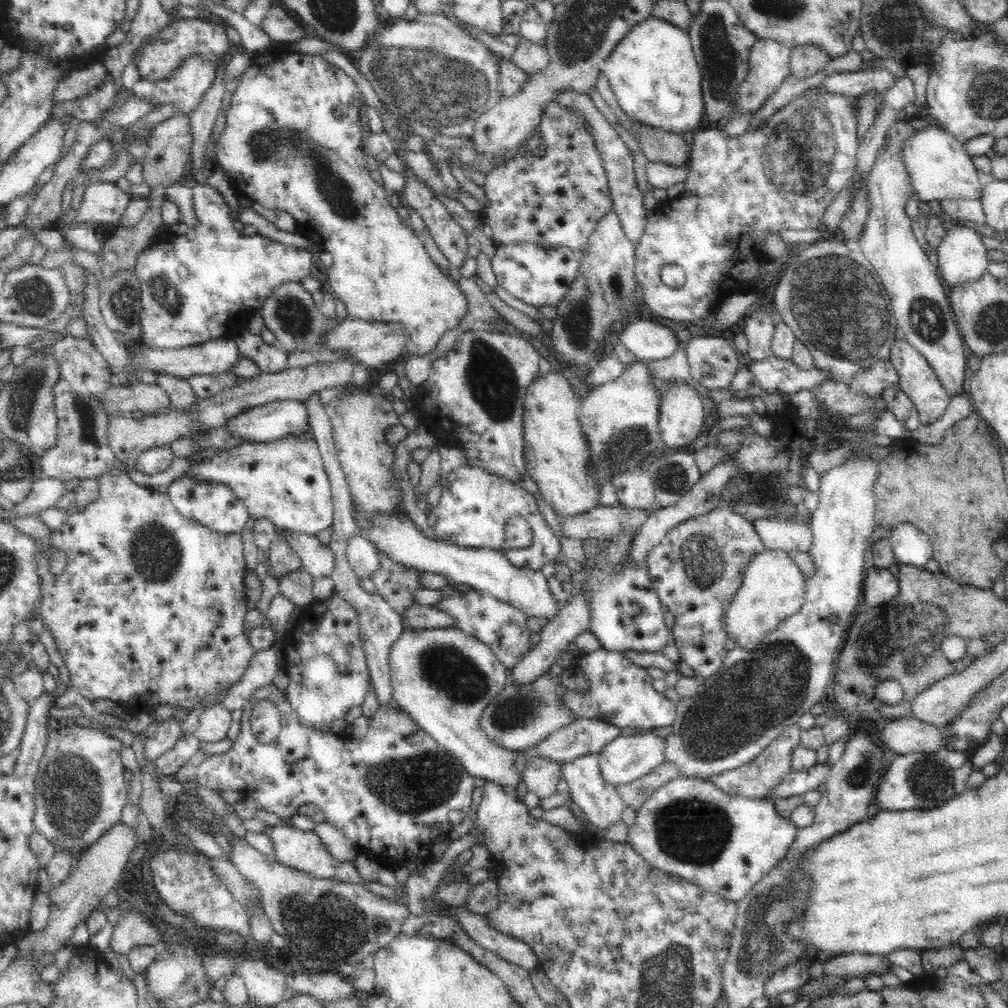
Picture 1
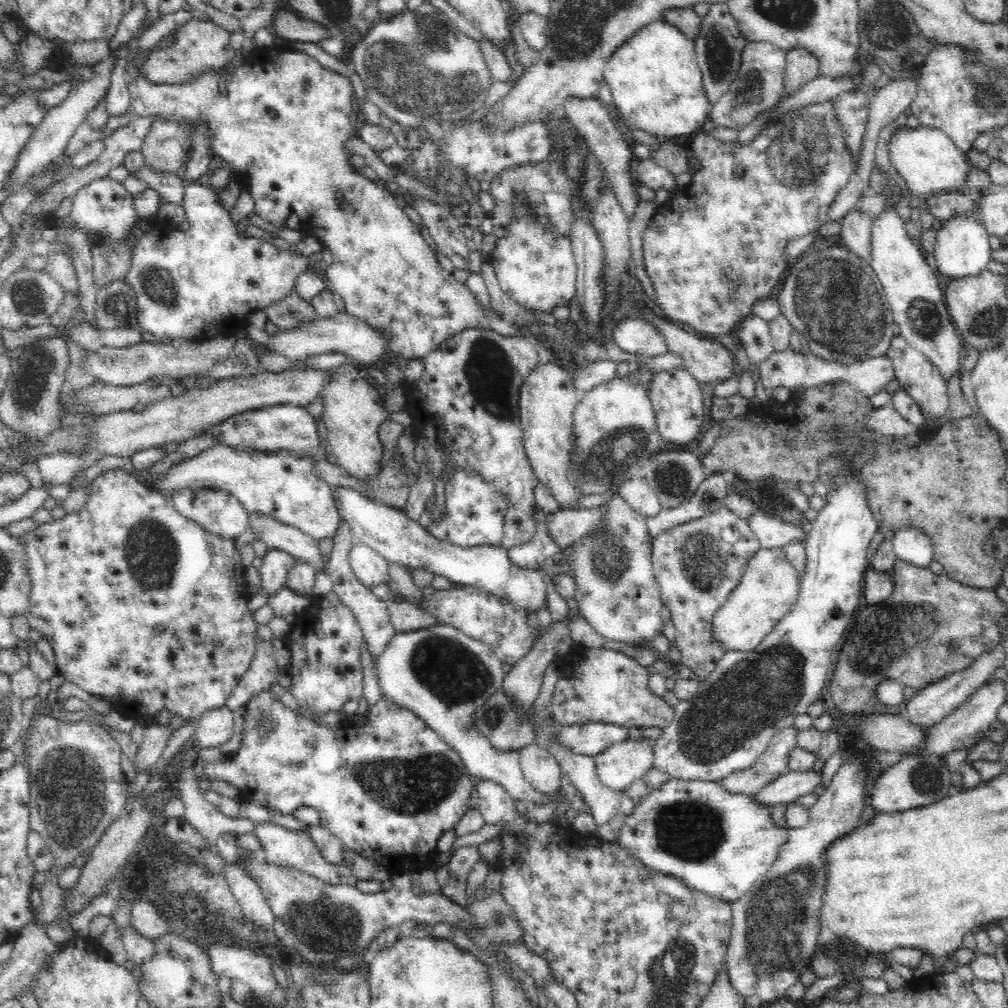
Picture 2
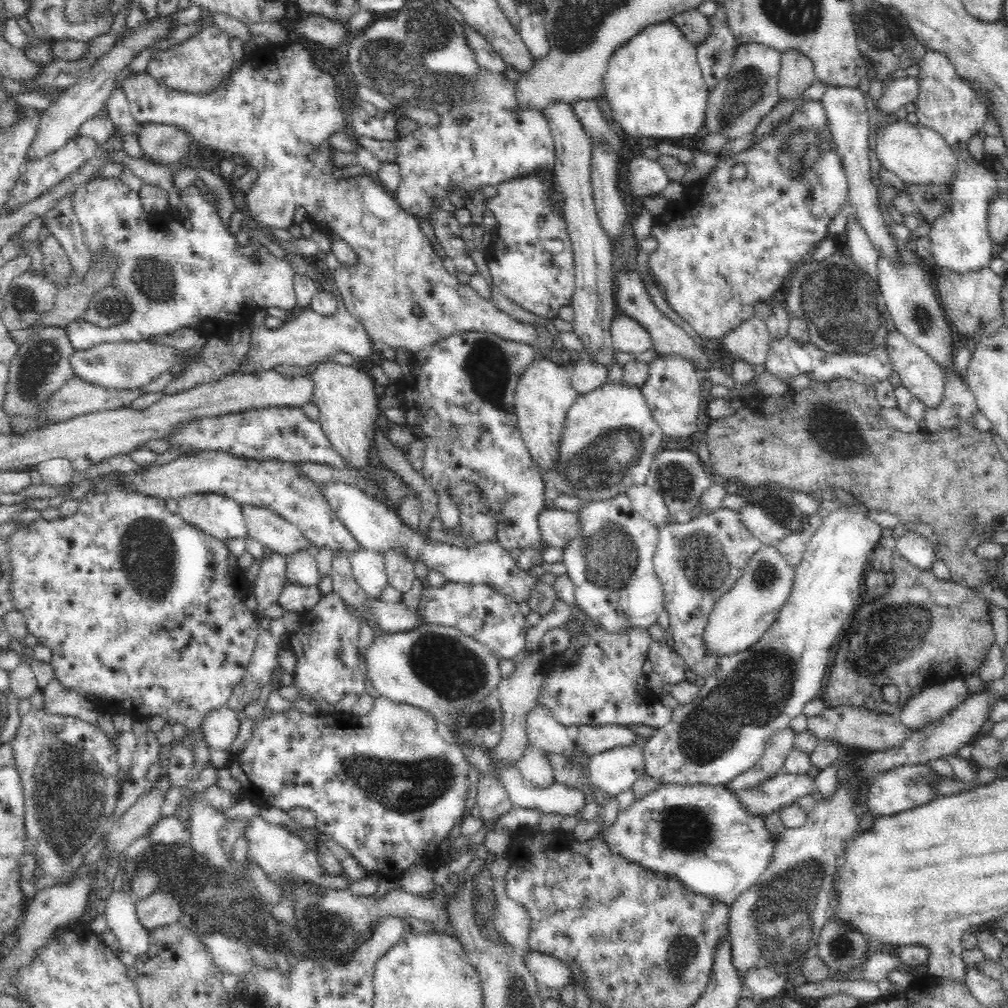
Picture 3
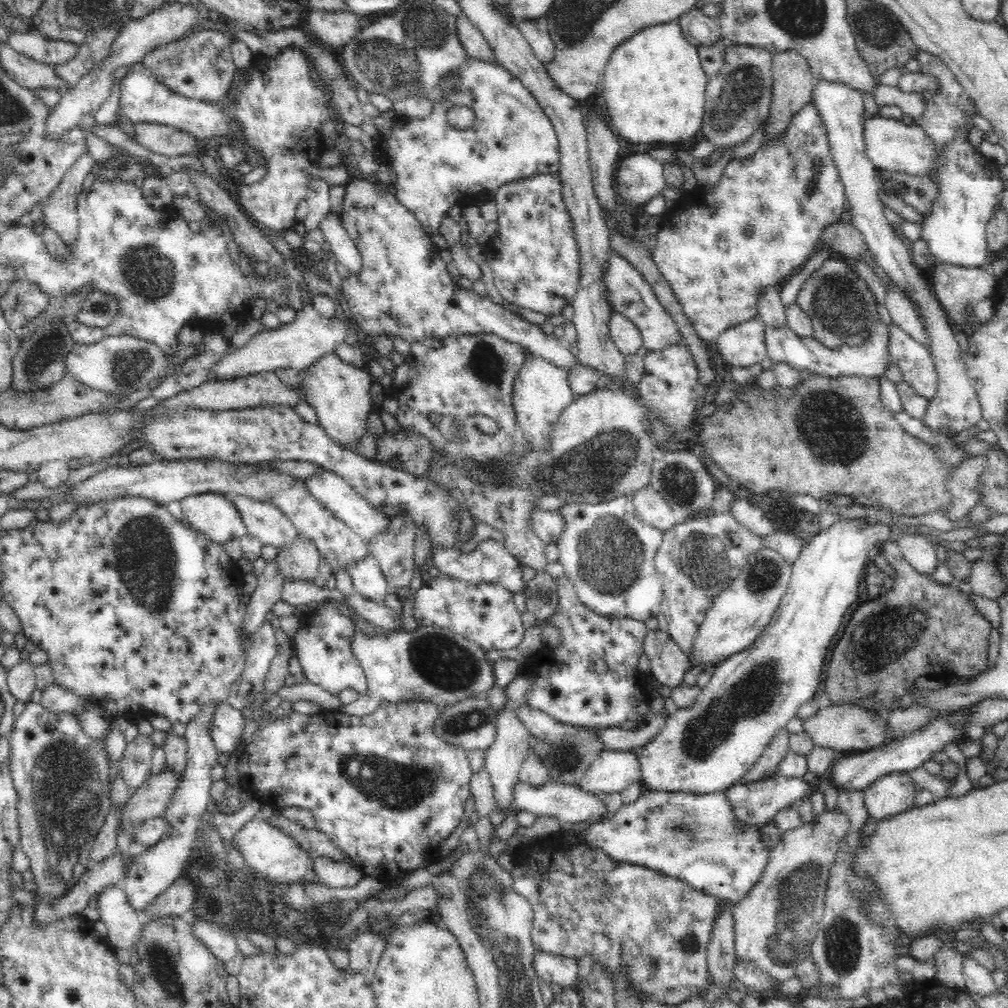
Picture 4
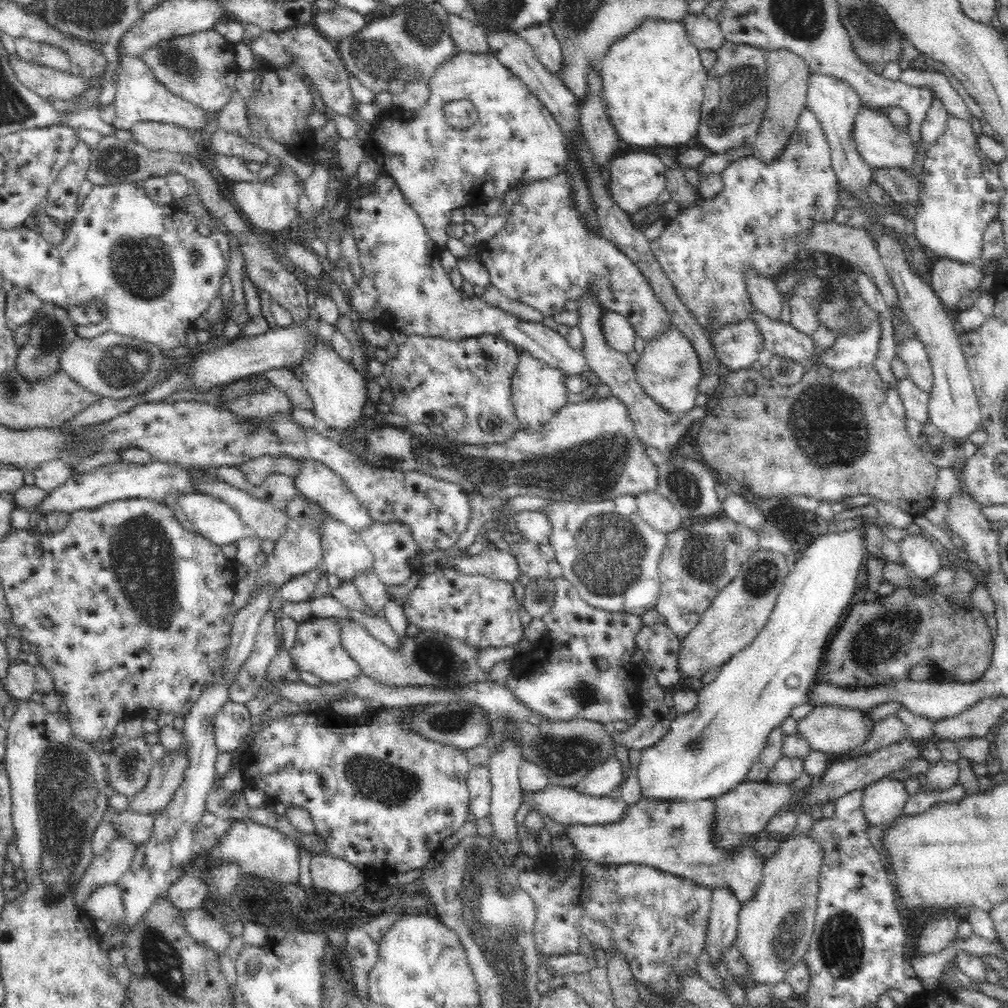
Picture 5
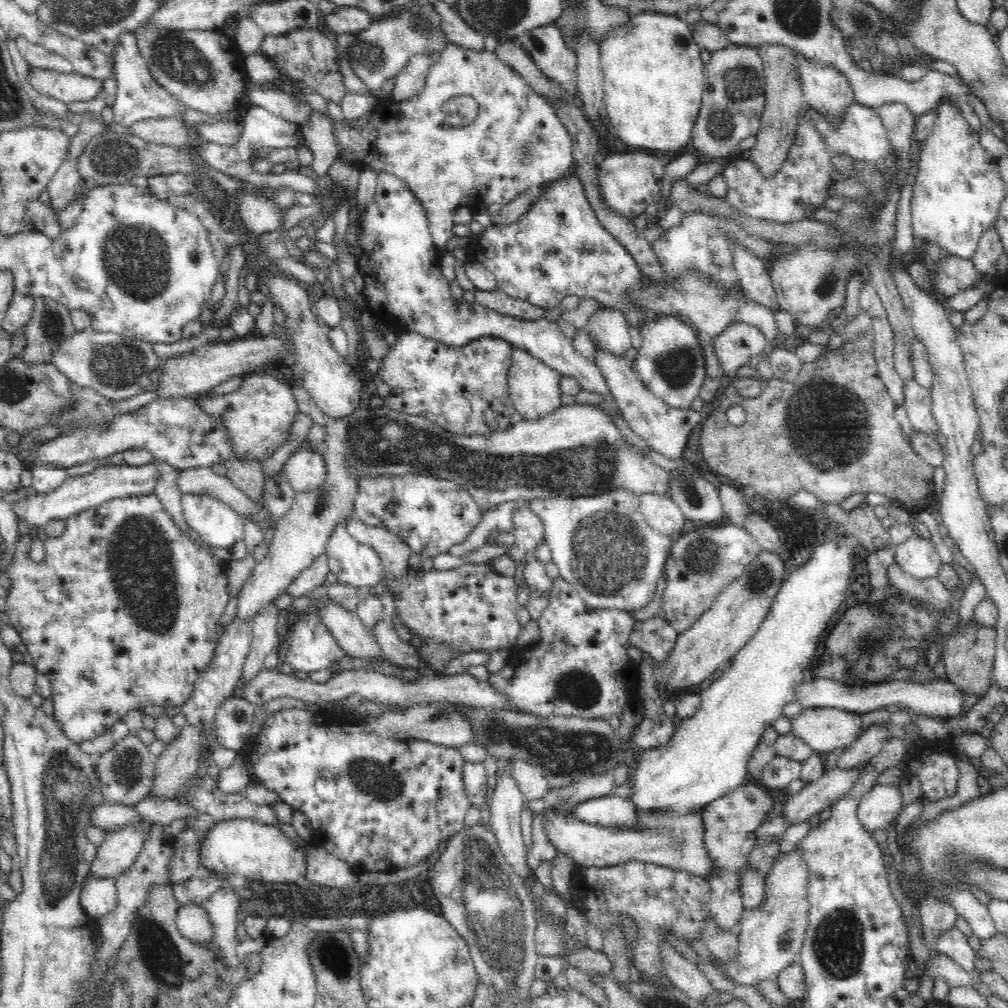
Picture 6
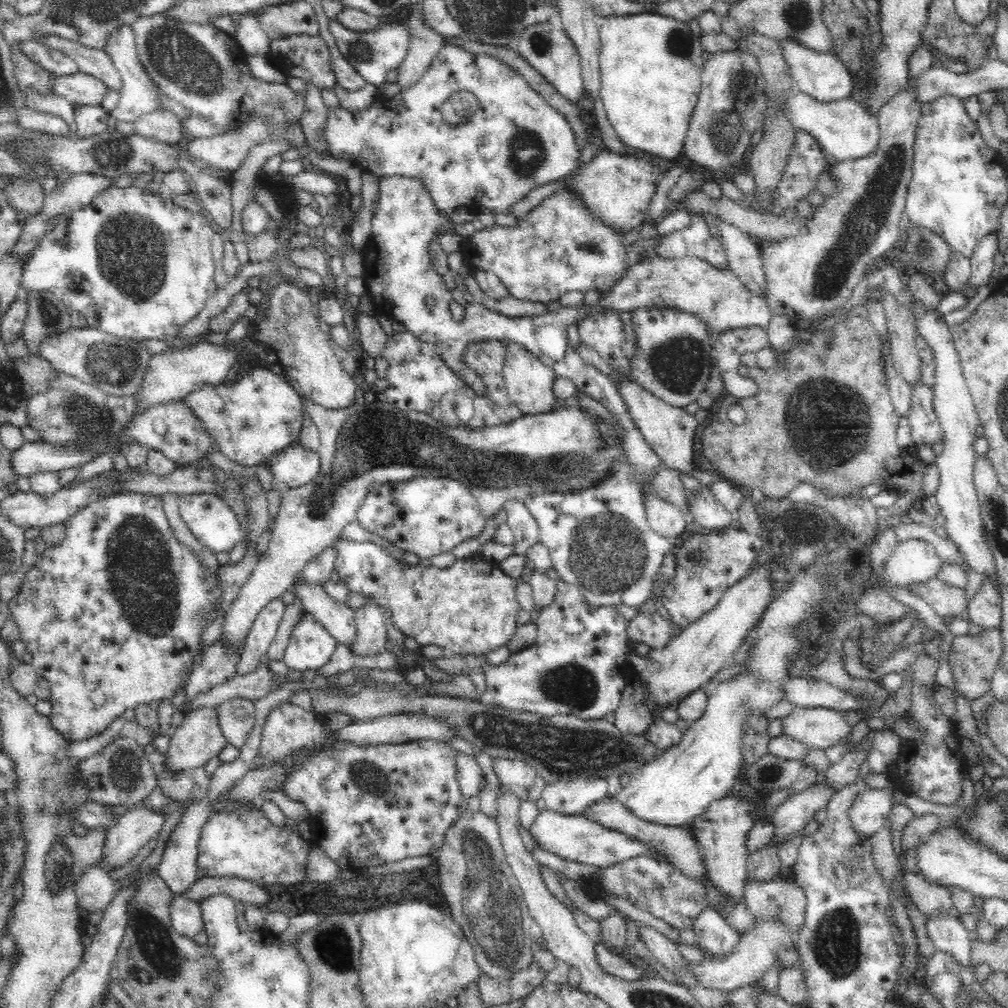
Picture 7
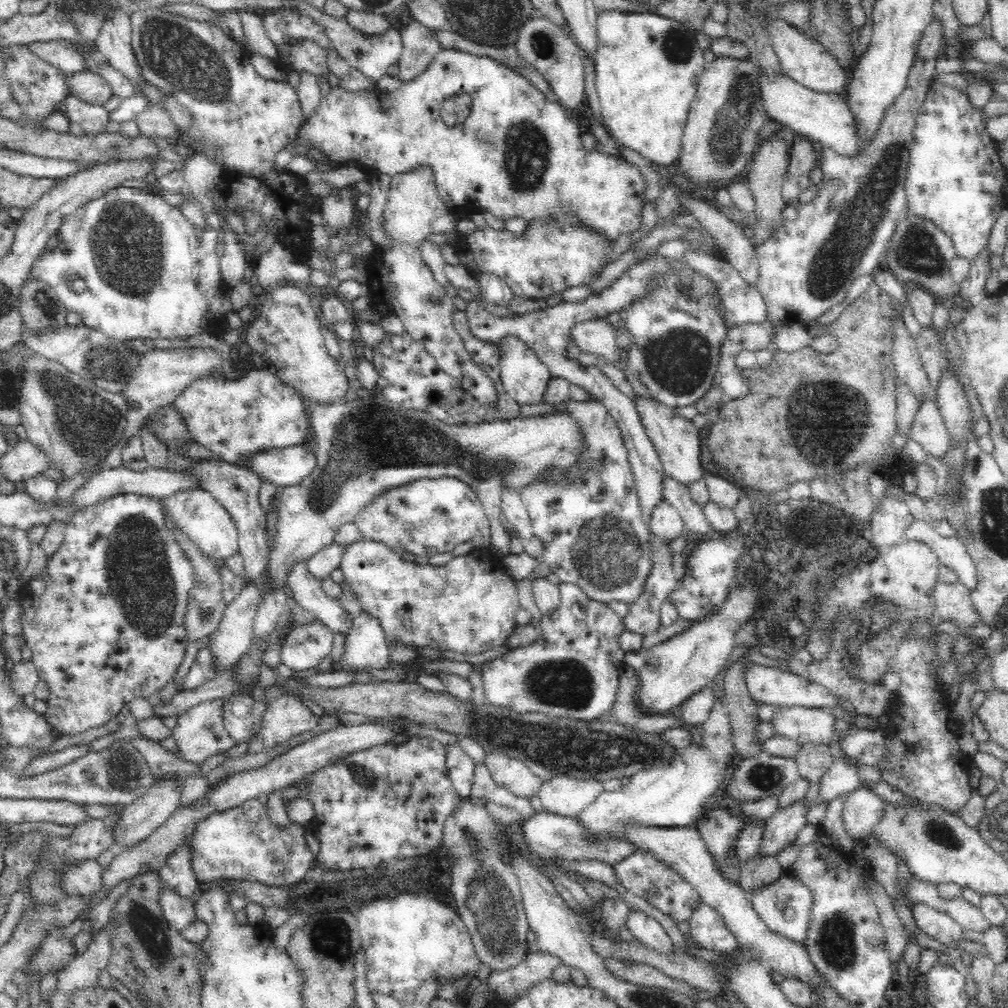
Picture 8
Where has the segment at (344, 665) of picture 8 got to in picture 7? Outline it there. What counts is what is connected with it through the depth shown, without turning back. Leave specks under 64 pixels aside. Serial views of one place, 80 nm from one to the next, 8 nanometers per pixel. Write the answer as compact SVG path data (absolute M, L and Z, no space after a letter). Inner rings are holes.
M366 601L355 611L354 640L348 648L354 658L376 658L389 652L383 612L371 602Z

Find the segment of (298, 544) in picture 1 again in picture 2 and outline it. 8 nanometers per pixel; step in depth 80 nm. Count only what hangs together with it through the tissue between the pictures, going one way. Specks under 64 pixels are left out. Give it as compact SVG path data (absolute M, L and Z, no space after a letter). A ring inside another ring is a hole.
M250 512L248 528L268 548L276 548L296 559L312 563L316 572L324 572L319 554L319 541L304 534L296 526L290 526L270 515Z

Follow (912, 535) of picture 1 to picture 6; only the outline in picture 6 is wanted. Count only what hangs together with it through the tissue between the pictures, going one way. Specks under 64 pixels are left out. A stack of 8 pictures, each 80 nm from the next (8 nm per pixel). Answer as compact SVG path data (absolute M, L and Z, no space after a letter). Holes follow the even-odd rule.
M916 534L896 545L893 562L903 574L920 580L936 577L940 567L938 551L924 534Z

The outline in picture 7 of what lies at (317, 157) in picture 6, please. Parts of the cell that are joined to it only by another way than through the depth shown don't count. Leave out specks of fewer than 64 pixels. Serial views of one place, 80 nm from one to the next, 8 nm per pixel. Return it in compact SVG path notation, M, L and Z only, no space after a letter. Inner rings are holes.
M306 82L306 92L304 92L304 110L299 125L303 128L305 140L308 145L318 151L328 153L323 144L319 142L318 130L321 130L325 121L326 106L322 101L321 88L312 82Z

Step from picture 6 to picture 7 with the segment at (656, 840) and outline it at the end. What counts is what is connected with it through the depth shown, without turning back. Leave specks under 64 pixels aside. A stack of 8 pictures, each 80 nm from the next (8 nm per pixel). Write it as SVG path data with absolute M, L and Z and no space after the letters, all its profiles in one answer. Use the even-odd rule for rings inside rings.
M544 809L538 813L536 819L530 824L528 832L532 835L536 848L550 852L550 854L564 860L598 866L603 870L618 864L618 862L626 861L628 858L634 858L634 856L645 855L658 858L658 854L646 849L638 841L628 838L620 832L608 829L598 822L592 822L584 814L566 816Z

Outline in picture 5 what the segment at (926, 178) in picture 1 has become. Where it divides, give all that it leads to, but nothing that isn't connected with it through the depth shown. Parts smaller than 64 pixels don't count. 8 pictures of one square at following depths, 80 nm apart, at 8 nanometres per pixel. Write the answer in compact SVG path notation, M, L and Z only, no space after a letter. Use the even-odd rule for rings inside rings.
M860 105L856 114L854 114L850 140L853 149L858 150L856 152L858 157L872 169L900 167L908 170L912 165L920 163L920 161L915 160L916 149L909 139L907 131L898 132L882 113L867 106Z

